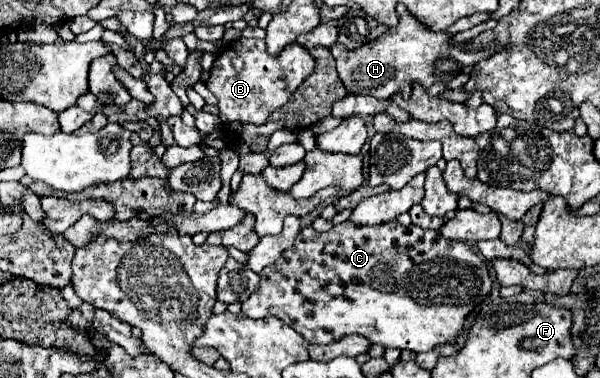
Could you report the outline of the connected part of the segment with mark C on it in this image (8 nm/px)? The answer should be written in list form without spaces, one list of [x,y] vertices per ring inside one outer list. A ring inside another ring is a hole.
[[[396,220],[386,222],[386,224],[378,224],[378,226],[354,226],[352,222],[342,222],[338,226],[334,226],[328,232],[316,232],[314,228],[306,226],[298,232],[296,242],[292,244],[292,248],[288,248],[270,268],[264,268],[260,272],[260,284],[258,284],[258,292],[254,292],[254,296],[250,296],[248,300],[242,302],[242,312],[250,318],[264,318],[264,316],[280,316],[286,324],[290,324],[296,332],[300,332],[310,344],[330,344],[334,340],[340,340],[342,336],[350,336],[350,334],[360,334],[366,336],[372,344],[380,344],[384,348],[398,348],[398,350],[412,350],[412,352],[428,352],[430,348],[444,344],[444,342],[454,342],[454,338],[458,336],[464,318],[472,312],[472,308],[476,304],[480,304],[484,300],[484,296],[488,296],[492,286],[490,274],[488,274],[488,264],[464,242],[450,242],[444,240],[442,236],[438,236],[436,230],[422,230],[414,224],[410,224],[408,228],[398,224]]]

